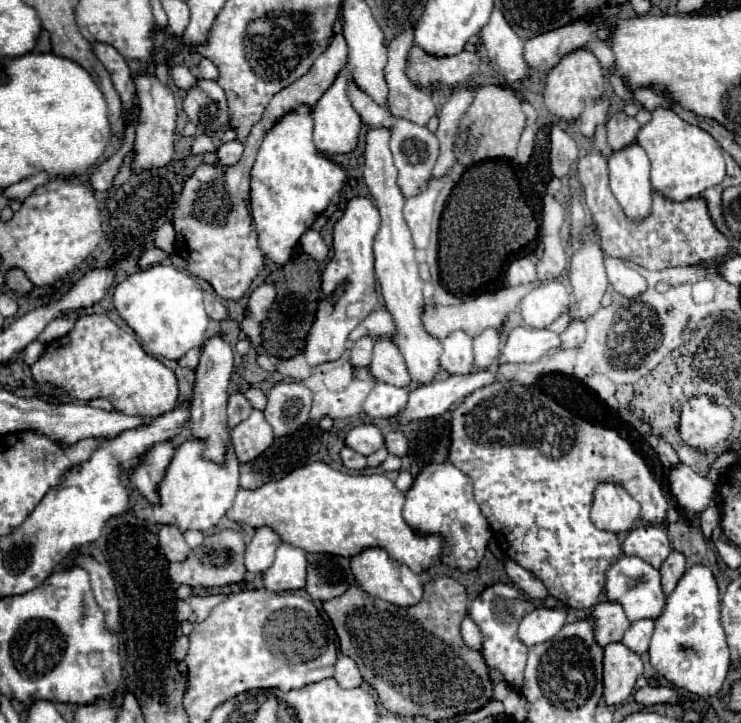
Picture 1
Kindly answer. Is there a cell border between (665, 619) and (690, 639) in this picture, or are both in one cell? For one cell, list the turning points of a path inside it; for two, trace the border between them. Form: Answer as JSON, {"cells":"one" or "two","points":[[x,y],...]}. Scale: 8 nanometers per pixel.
{"cells":"one","points":[[674,629]]}

